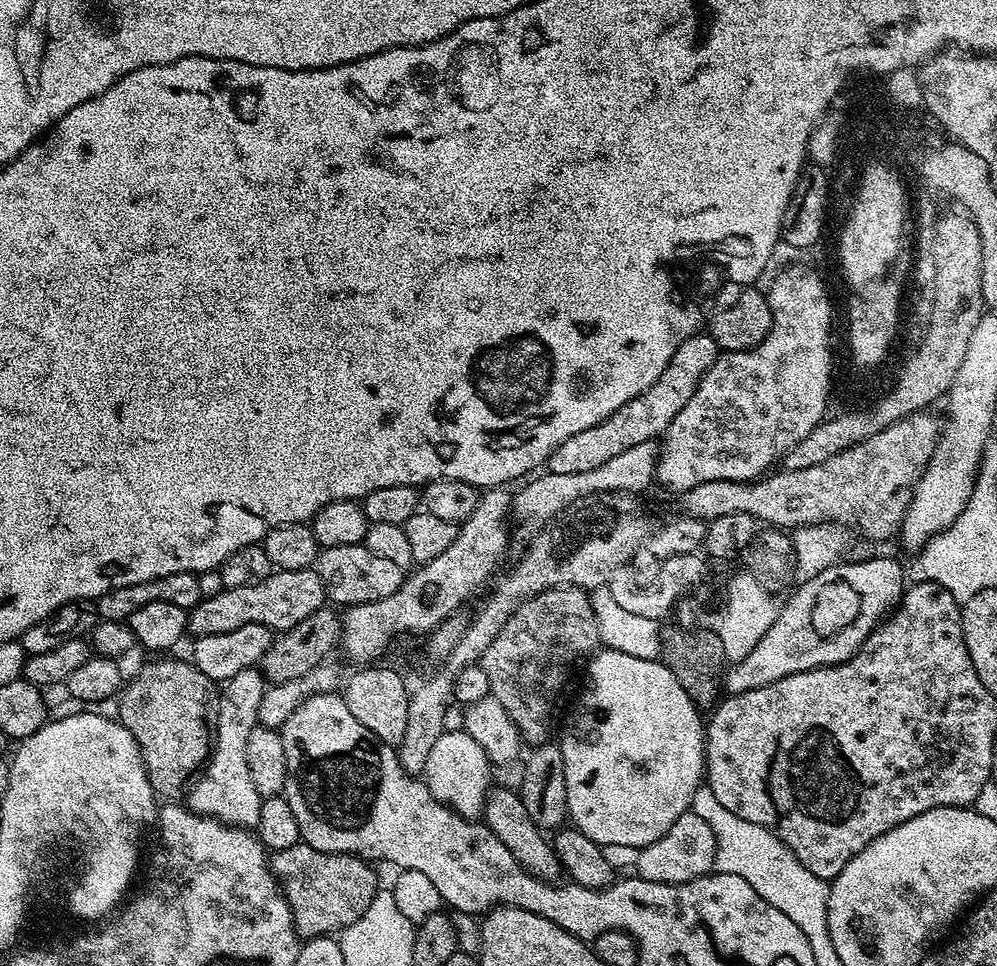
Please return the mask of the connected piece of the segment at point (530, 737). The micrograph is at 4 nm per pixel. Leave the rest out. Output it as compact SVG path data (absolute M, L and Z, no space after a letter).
M548 588L544 592L532 596L529 600L521 600L518 610L498 630L494 642L486 646L479 663L486 670L486 678L490 682L490 696L505 707L510 718L517 724L523 736L523 743L528 746L549 743L552 732L552 711L556 708L556 699L560 691L568 684L576 663L585 656L591 657L601 647L600 626L594 626L592 620L576 618L572 612L572 594L566 588Z

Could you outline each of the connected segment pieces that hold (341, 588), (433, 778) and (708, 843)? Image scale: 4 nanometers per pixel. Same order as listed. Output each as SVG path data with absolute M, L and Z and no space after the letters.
M364 543L354 546L330 546L323 549L314 568L324 583L325 597L336 606L369 604L378 602L382 598L390 598L390 594L394 594L398 586L402 586L406 575L405 569L394 566L394 562L389 562L387 558L381 558L371 550L366 550Z
M446 730L442 738L438 738L434 750L430 750L430 759L426 762L422 779L435 800L441 800L460 816L476 818L484 811L484 802L493 783L492 771L494 768L486 750L470 734L463 730Z
M691 810L683 812L654 842L640 849L638 862L634 872L639 879L650 882L662 882L663 884L685 884L691 880L697 880L699 876L709 875L716 867L716 839L714 830L698 814Z

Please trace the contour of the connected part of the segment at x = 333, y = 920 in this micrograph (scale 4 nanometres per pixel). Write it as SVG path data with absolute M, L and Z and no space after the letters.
M303 842L281 852L272 852L272 874L280 885L280 891L288 899L292 921L296 923L297 937L311 938L332 934L356 922L366 906L374 902L374 894L382 888L371 866L373 867L367 859L359 855L314 850L314 846Z

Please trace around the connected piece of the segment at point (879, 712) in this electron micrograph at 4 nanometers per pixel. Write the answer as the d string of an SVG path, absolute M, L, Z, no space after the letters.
M921 579L919 583L913 588L912 585L905 587L899 603L865 638L863 647L855 656L840 664L790 674L760 689L750 689L746 693L729 695L715 705L711 713L712 721L707 721L706 724L706 787L714 790L714 798L718 798L718 802L722 802L722 806L726 806L730 814L738 814L738 818L746 818L746 822L754 822L758 826L769 828L795 854L798 862L806 866L806 870L810 870L825 882L835 880L838 873L846 866L846 862L850 862L863 848L870 846L870 842L902 826L902 818L908 814L902 812L904 784L898 780L898 774L890 772L890 768L882 770L882 752L888 752L888 760L890 760L892 742L896 742L896 746L900 742L906 742L906 714L938 714L938 690L981 688L978 686L978 676L974 676L974 662L970 662L970 650L966 650L966 638L962 638L961 601L956 600L954 594L950 594L950 590L934 583L933 580Z

